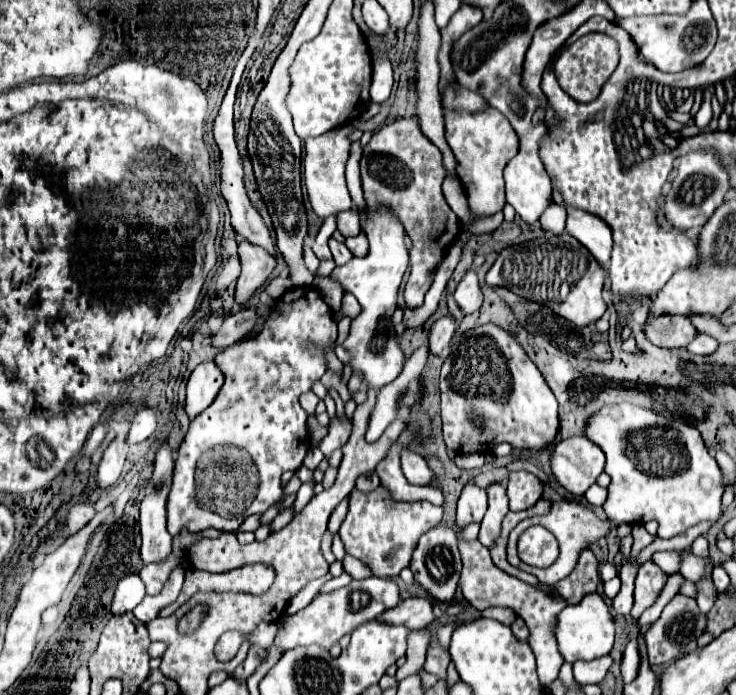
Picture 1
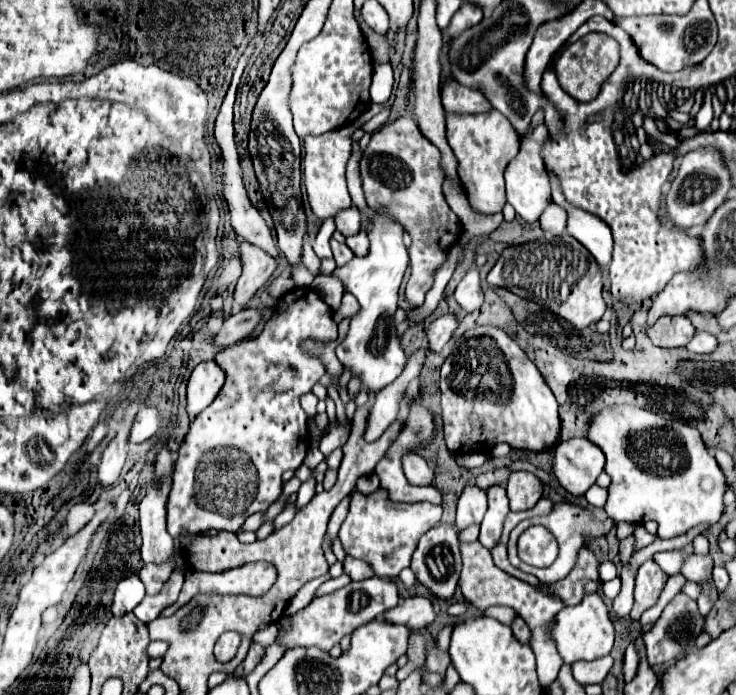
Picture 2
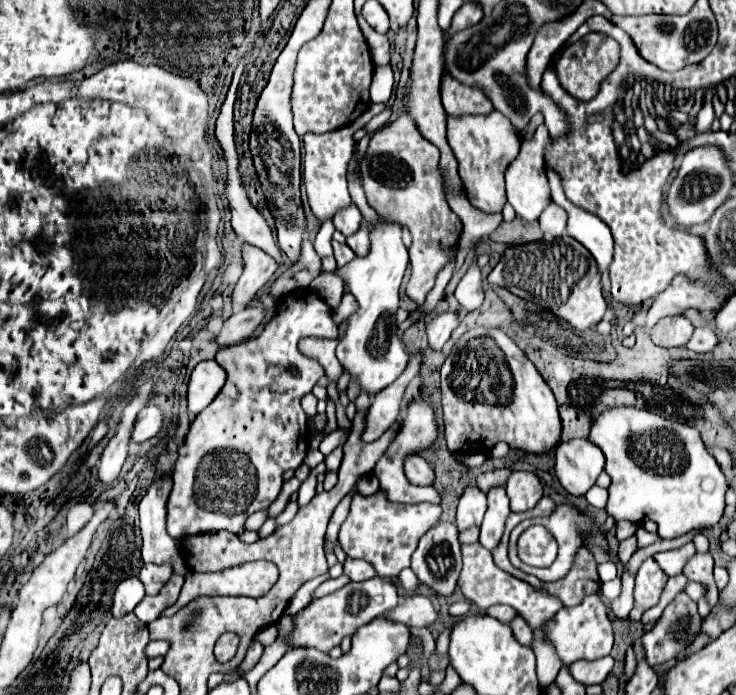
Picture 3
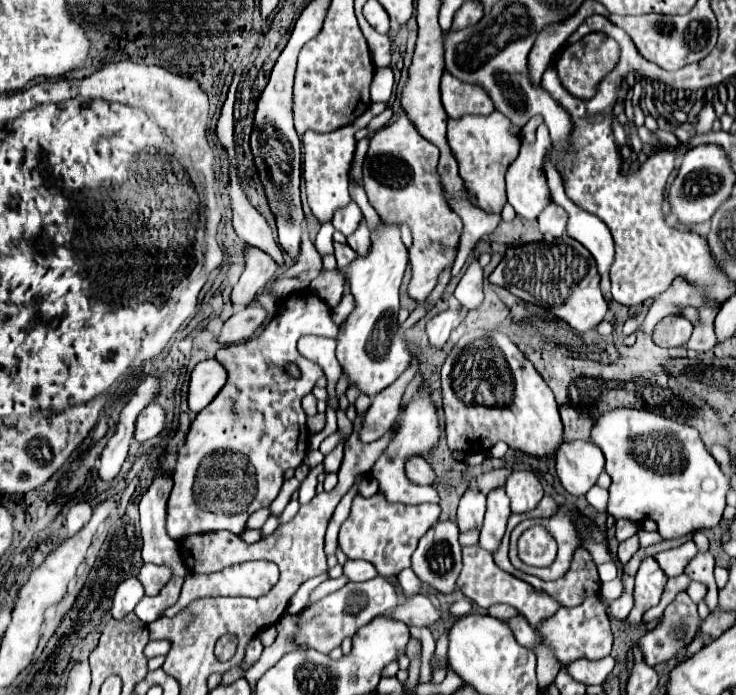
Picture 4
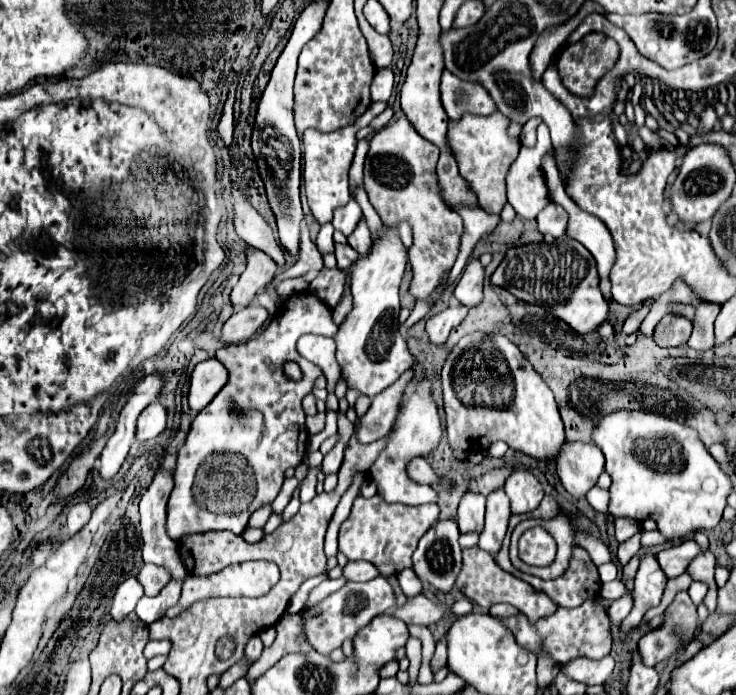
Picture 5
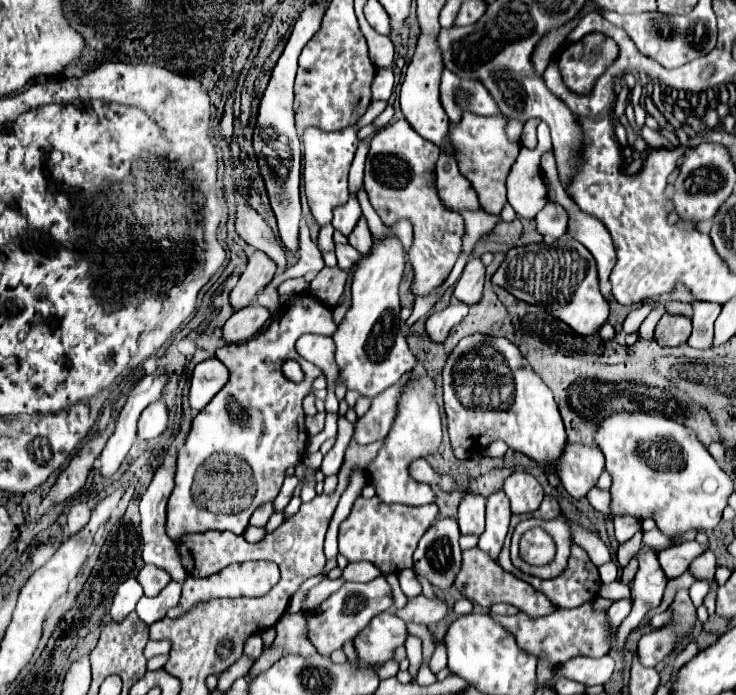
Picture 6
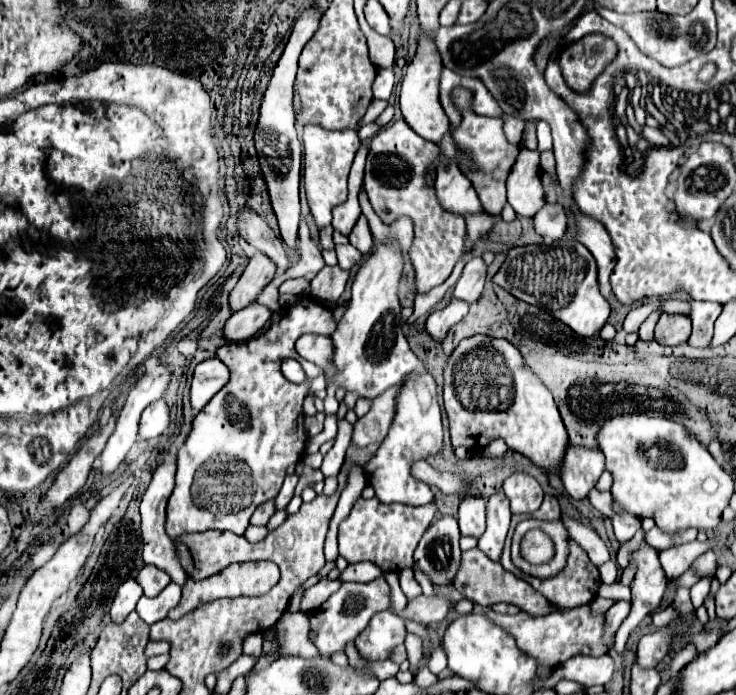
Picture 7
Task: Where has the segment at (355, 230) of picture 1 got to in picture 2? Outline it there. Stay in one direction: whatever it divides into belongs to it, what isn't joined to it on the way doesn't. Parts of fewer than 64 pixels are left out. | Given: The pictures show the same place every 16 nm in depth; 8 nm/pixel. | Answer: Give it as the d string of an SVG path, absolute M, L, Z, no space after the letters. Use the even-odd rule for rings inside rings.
M356 206L342 210L336 214L336 228L344 234L344 236L354 236L356 232L360 232L362 228L362 218L360 218L360 210Z

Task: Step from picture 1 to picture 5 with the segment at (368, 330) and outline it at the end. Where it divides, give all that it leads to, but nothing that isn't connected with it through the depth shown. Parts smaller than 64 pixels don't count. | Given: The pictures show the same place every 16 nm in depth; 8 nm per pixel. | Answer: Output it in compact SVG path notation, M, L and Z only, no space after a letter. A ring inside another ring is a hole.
M384 226L380 234L372 234L372 250L348 266L346 276L354 296L354 308L340 324L336 334L336 358L342 368L342 376L350 388L374 398L384 388L394 384L402 372L414 364L406 340L398 332L398 288L406 270L408 252L394 226Z

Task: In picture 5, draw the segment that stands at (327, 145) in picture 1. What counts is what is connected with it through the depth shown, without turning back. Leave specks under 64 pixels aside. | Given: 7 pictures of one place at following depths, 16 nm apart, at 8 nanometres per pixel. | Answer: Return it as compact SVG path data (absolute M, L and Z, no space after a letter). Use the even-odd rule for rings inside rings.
M371 102L366 112L353 125L336 130L336 132L316 132L316 130L304 132L304 136L302 136L302 142L304 142L304 186L306 186L308 206L320 224L330 222L334 210L350 202L348 170L352 166L352 158L356 152L356 142L358 142L356 132L369 125L386 109L387 105L386 102Z

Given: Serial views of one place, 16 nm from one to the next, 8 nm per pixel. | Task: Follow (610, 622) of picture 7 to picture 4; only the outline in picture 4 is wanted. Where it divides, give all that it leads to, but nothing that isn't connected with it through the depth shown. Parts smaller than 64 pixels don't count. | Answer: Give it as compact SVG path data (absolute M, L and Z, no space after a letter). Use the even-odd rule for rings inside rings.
M622 574L622 582L624 582L624 592L620 598L612 600L610 604L610 616L614 620L624 620L630 610L632 610L632 588L634 588L634 578L628 574Z

